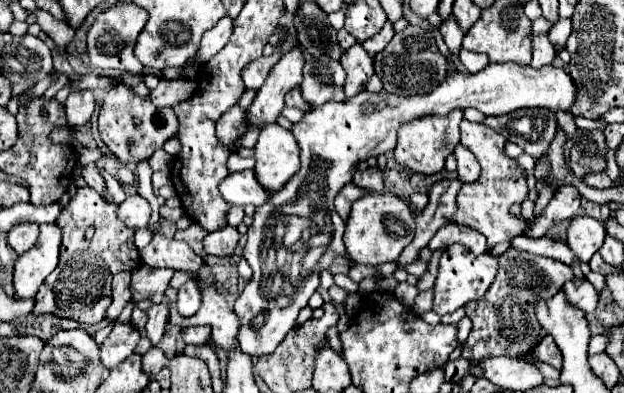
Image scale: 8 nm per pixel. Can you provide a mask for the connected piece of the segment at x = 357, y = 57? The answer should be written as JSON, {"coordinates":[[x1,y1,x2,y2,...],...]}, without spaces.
{"coordinates":[[354,45,350,47,342,59,340,59,344,71,346,71,346,85,344,85,344,93,348,97,352,95,358,95,364,87,366,87,366,81,372,77,374,69,372,69,372,57,364,51,362,45]]}

